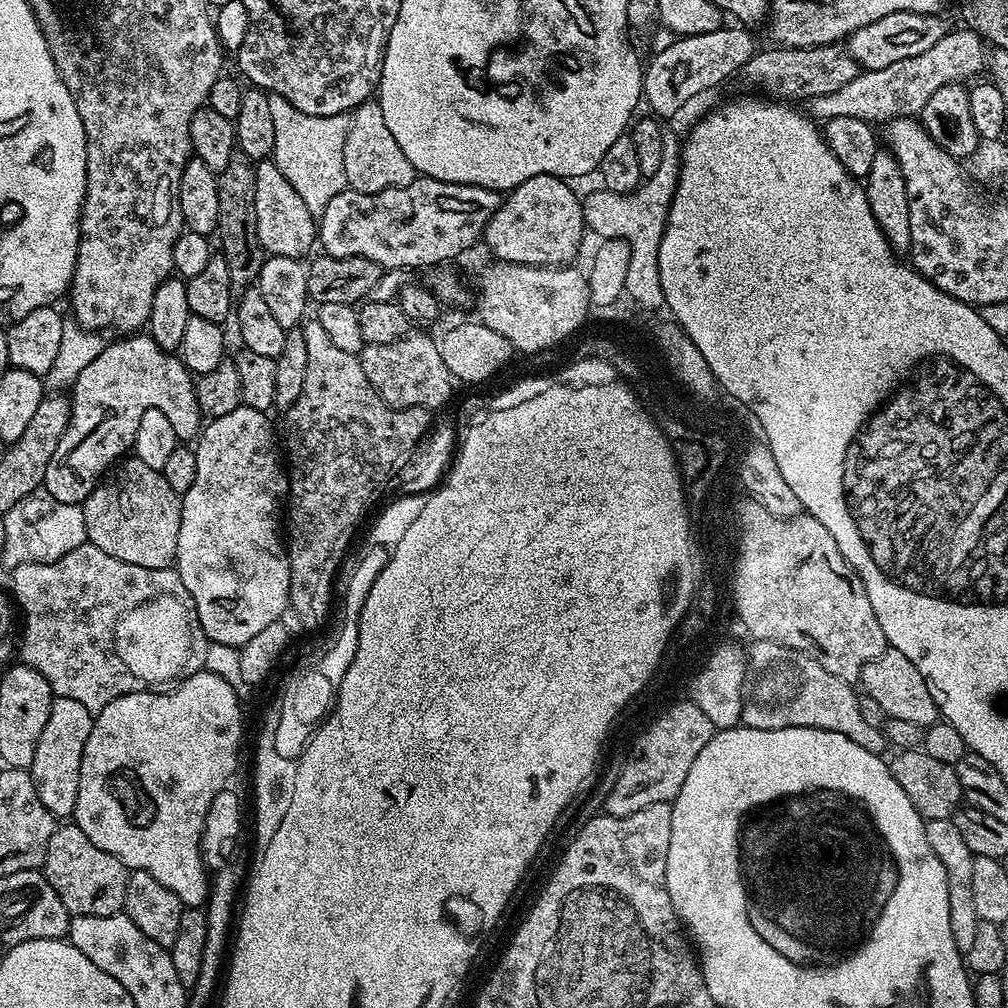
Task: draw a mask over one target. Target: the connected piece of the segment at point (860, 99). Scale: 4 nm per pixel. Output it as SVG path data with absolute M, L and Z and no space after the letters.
M967 27L949 30L942 39L934 42L926 54L918 54L914 58L902 58L902 62L894 62L882 70L873 72L864 70L834 94L826 94L828 100L816 100L816 112L820 112L817 121L827 122L834 116L846 118L862 118L869 122L887 121L897 114L919 114L930 102L936 90L953 82L967 81L967 76L976 76L986 68L985 41L980 33Z

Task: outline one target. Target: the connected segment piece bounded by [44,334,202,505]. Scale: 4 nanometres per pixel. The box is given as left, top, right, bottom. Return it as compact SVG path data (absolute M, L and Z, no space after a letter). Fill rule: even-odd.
M128 334L116 340L118 341L114 344L109 343L103 348L71 386L72 413L58 442L58 450L54 450L54 458L50 458L50 466L44 479L46 491L58 498L58 502L83 505L85 498L105 479L109 469L127 453L124 451L127 448L129 451L135 445L138 424L142 422L142 414L146 414L146 410L161 408L170 418L181 441L191 441L201 431L202 401L198 395L198 384L179 355L162 350L162 346L158 346L158 342L154 342L148 334Z

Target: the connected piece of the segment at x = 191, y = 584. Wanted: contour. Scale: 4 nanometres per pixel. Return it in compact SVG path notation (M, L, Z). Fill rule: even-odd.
M247 406L235 408L230 410L230 414L222 414L209 419L209 424L207 421L203 425L194 444L198 462L198 478L194 478L194 486L190 486L190 490L182 496L182 526L178 534L176 564L186 590L190 590L196 603L196 613L200 616L203 635L208 635L207 639L214 644L243 646L246 642L250 642L250 638L254 638L254 634L259 634L260 631L266 630L266 626L277 623L281 619L280 615L284 611L287 613L290 608L288 595L292 585L292 571L288 561L286 540L282 535L282 509L285 507L286 497L290 491L290 480L286 475L281 453L280 456L276 453L276 436L272 433L272 424L267 420L268 418L265 413Z

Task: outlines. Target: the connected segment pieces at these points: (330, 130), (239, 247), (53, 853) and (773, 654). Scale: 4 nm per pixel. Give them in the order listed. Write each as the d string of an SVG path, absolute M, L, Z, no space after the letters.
M272 94L268 97L271 120L274 121L274 146L271 159L282 170L286 182L306 202L306 210L319 214L334 194L345 191L344 151L348 133L348 116L315 116L302 114L286 98Z
M234 154L218 173L218 237L226 266L230 266L233 289L243 290L259 277L262 260L260 239L256 233L254 190L256 170L253 161L243 154Z
M75 823L57 827L50 838L48 853L42 865L44 877L54 886L62 906L72 916L115 916L123 909L129 869L114 854L94 846Z
M757 640L750 648L750 687L740 715L743 727L758 730L783 728L817 728L834 734L846 734L866 750L880 754L886 737L879 728L870 726L858 710L858 692L849 681L830 674L815 655L799 652L769 640Z

